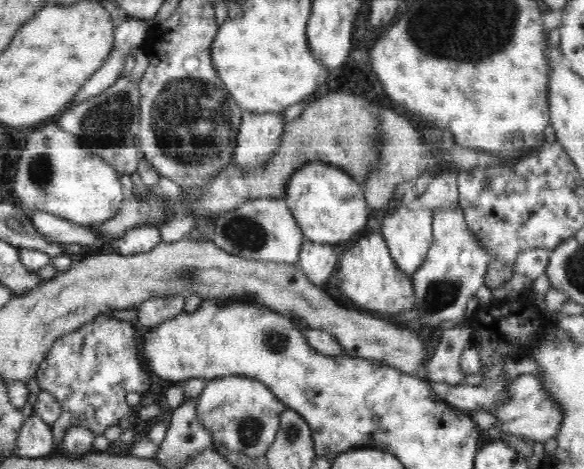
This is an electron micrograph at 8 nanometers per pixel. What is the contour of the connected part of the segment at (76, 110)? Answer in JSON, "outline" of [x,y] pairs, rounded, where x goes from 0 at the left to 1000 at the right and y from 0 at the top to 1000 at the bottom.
{"outline":[[[221,154],[207,162],[188,188],[168,205],[159,205],[151,217],[116,235],[113,230],[101,247],[99,264],[113,281],[134,292],[134,307],[154,324],[154,316],[171,316],[195,309],[238,309],[241,247],[238,245],[240,196],[236,194],[236,162]]]}

